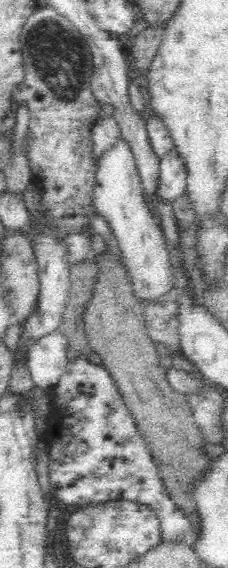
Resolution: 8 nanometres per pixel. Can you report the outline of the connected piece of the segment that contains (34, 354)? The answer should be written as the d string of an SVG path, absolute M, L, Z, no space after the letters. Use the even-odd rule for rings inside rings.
M60 330L41 335L29 347L27 368L34 385L52 389L68 365L68 338Z

